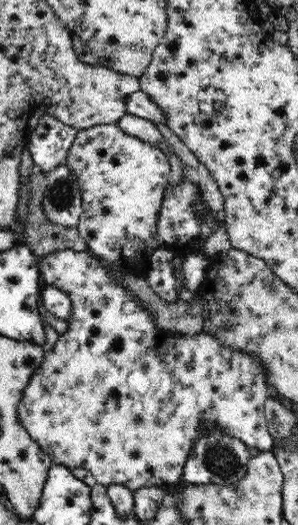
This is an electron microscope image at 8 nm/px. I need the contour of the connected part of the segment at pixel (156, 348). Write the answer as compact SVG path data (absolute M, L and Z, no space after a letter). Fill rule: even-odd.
M117 123L101 124L78 131L73 145L67 151L65 166L69 166L69 173L77 178L77 183L81 188L83 213L77 226L80 236L86 241L89 253L74 249L62 249L39 258L43 281L64 291L71 298L72 309L67 330L59 337L55 347L46 353L41 366L33 373L29 386L22 392L22 399L18 406L21 425L29 432L33 441L41 446L41 450L49 455L54 464L68 467L69 470L87 469L95 477L96 484L105 487L112 484L123 485L131 491L144 489L145 486L169 489L174 485L181 484L185 461L193 449L194 440L199 437L202 421L216 424L216 427L223 427L228 435L240 439L247 447L257 447L259 452L271 452L274 447L273 436L269 431L269 419L264 414L264 406L268 399L267 389L269 389L270 383L267 383L266 370L265 367L262 367L258 356L242 354L242 351L231 351L229 347L223 347L217 339L207 335L205 330L202 330L199 335L183 335L182 332L159 329L155 319L149 314L149 310L143 308L141 300L137 296L133 296L131 291L121 286L113 278L115 271L144 277L147 265L149 265L149 257L153 255L153 251L159 248L157 247L157 238L153 238L153 235L154 228L157 227L157 213L161 209L161 199L165 197L165 189L168 185L167 175L171 171L166 154L159 147L153 147L151 143L125 134Z

